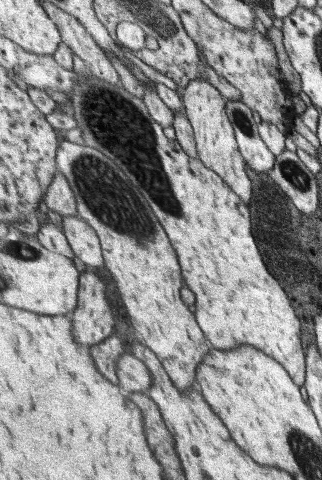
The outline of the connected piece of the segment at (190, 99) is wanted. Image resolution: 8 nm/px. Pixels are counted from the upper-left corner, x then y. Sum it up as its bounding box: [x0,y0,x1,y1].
[182,77,253,204]

